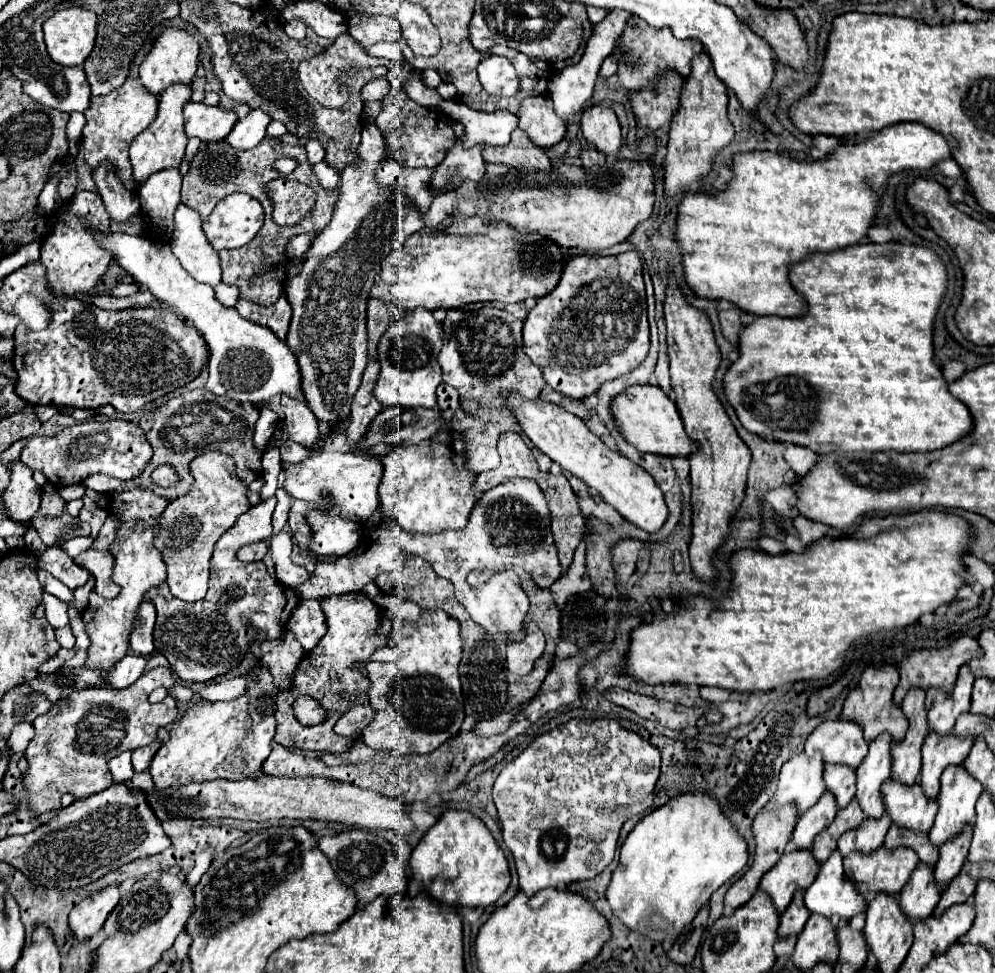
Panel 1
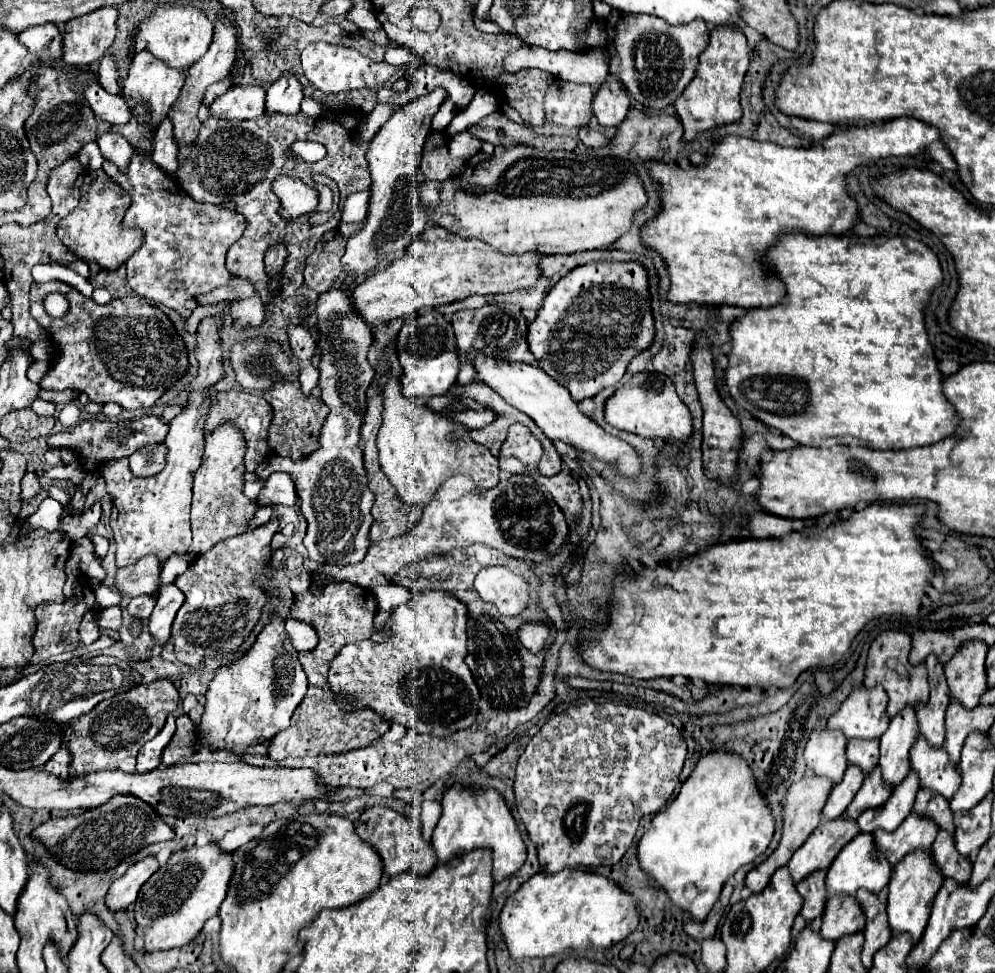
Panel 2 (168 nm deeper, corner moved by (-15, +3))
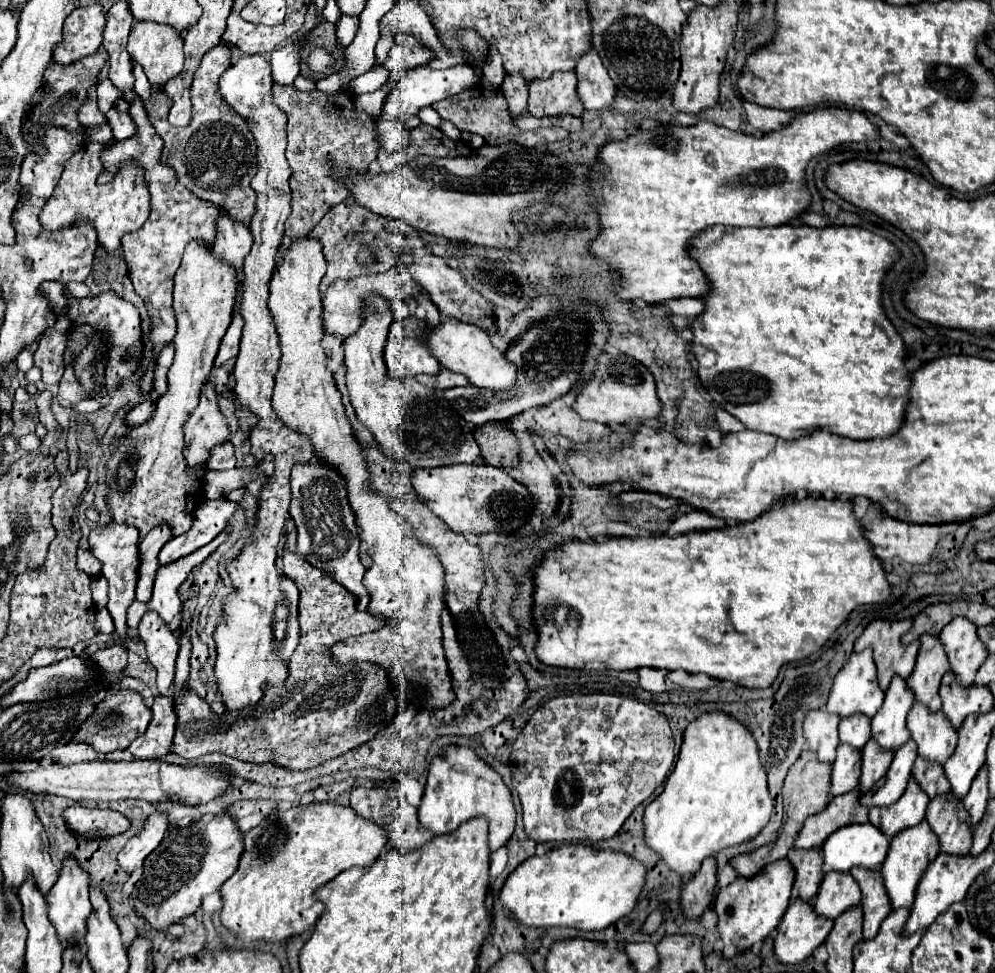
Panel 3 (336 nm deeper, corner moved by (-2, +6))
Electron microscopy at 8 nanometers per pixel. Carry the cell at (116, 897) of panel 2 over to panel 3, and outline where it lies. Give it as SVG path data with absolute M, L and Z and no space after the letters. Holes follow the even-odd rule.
M153 811L143 829L133 835L127 845L121 849L119 853L119 865L123 871L137 871L145 857L161 843L163 835L167 831L167 813L161 813L161 811Z

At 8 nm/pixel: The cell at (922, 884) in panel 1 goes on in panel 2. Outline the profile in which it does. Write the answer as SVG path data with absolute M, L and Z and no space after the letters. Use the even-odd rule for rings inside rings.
M940 830L936 842L932 844L932 862L942 872L944 878L952 878L958 884L966 884L972 874L972 864L968 858L960 856L954 848L954 838Z

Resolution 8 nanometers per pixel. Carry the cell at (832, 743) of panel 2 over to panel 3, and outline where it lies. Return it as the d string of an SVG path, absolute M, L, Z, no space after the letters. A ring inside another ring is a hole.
M823 709L809 711L805 717L803 731L807 739L807 749L815 751L821 761L827 763L835 761L835 751L839 745L837 725L839 725L839 715L831 715Z

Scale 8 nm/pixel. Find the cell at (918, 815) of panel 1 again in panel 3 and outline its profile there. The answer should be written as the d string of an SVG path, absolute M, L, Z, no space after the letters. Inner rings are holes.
M915 703L907 715L907 727L921 757L943 765L955 751L957 731L951 731L951 725L943 719L941 711L931 715L923 703Z

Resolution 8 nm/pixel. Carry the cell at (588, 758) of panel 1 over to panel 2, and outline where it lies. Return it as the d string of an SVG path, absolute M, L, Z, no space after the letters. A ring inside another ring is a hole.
M586 702L582 706L572 706L566 712L554 716L552 720L548 720L540 732L530 740L530 744L526 746L524 754L520 756L518 764L516 764L516 778L514 778L514 794L516 794L516 808L518 814L526 826L526 832L530 836L530 842L536 846L538 850L538 860L540 860L540 870L546 874L556 874L564 868L598 868L598 866L612 866L618 864L622 860L622 856L628 852L638 822L642 816L646 814L656 814L660 812L660 808L672 798L674 788L678 784L678 776L682 770L686 758L686 742L680 734L680 730L670 724L668 720L650 714L646 710L640 708L632 708L632 706L622 706L622 704L612 704L612 702L604 702L604 704L596 704L596 702Z

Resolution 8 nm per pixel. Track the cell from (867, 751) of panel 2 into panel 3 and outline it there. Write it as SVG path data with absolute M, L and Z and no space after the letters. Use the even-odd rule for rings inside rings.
M851 715L849 719L841 719L839 739L843 743L853 745L855 749L863 749L869 737L871 737L871 719L867 719L867 715Z

